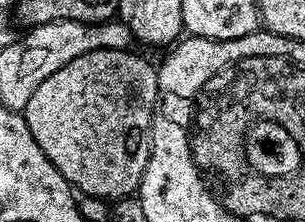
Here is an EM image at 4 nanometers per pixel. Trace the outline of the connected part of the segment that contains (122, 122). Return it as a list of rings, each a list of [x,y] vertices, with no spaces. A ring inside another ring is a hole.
[[[96,50],[92,54],[84,54],[68,62],[68,66],[60,66],[52,78],[44,78],[40,86],[36,86],[36,94],[28,98],[28,106],[24,110],[28,130],[32,130],[32,138],[36,138],[36,146],[44,150],[44,154],[60,170],[60,174],[69,182],[70,187],[79,193],[88,196],[98,196],[107,202],[115,202],[122,197],[133,197],[138,191],[138,184],[142,181],[142,175],[146,169],[146,163],[150,157],[150,127],[154,121],[154,106],[158,103],[158,73],[155,65],[149,64],[142,56],[137,56],[134,50],[121,52],[120,50]]]

